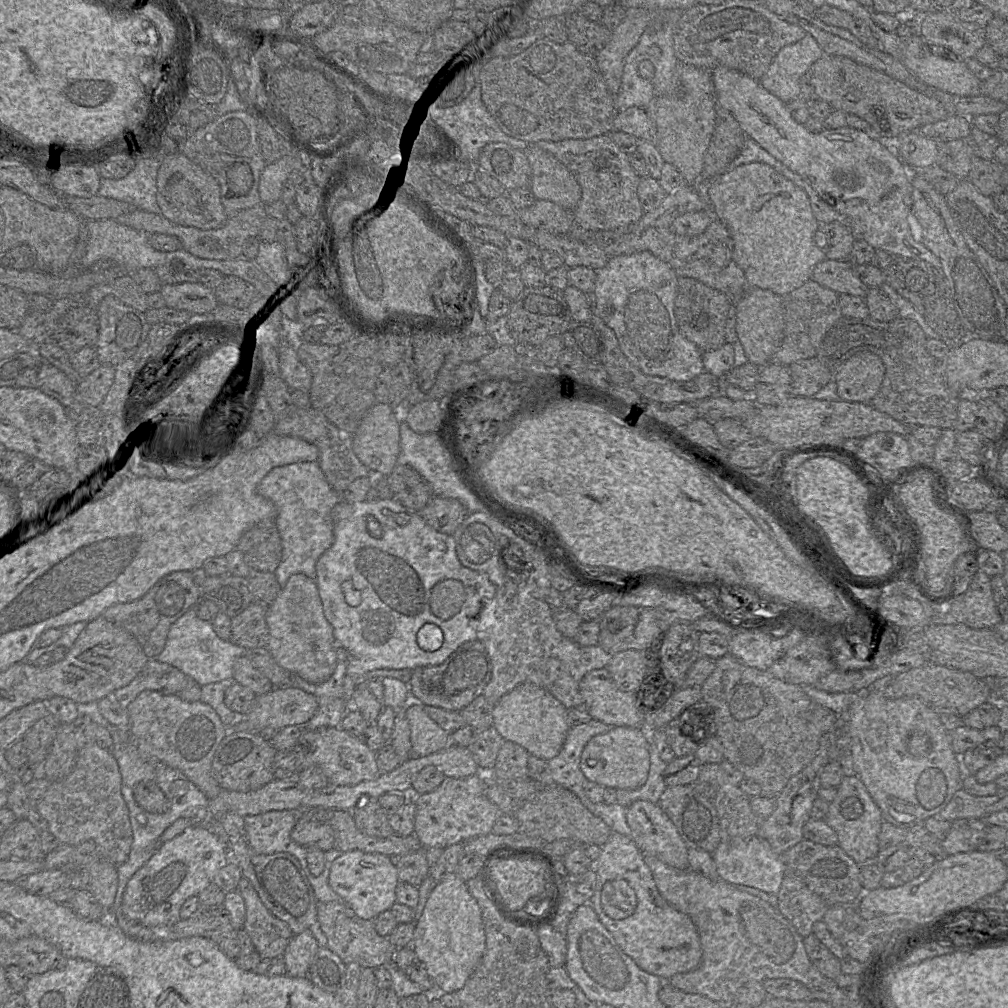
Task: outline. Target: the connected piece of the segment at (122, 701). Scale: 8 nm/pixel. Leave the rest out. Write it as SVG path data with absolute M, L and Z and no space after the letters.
M149 659L137 676L126 686L114 691L111 697L122 707L127 708L143 691L178 695L191 682L191 679L178 668L157 659Z

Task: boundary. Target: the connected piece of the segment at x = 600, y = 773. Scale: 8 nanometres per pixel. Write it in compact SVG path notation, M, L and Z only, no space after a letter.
M617 726L592 737L584 747L580 769L586 780L603 787L636 790L647 780L650 767L650 754L647 730L643 727Z

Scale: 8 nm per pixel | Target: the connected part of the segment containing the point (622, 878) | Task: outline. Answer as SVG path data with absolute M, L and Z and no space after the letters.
M613 832L609 839L601 846L601 853L594 863L594 870L596 872L596 889L593 896L590 898L589 903L593 907L594 911L599 917L601 923L611 933L615 942L620 949L628 955L642 970L645 972L660 977L663 981L668 981L672 976L679 973L686 973L696 969L702 960L702 948L700 943L700 937L697 929L692 920L684 913L673 908L659 893L656 884L653 879L652 872L648 865L644 861L644 855L637 847L630 836L625 836L616 832Z

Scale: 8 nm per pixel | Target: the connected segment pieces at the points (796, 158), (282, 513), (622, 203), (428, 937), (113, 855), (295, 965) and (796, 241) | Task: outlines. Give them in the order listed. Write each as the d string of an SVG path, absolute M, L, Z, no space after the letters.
M716 67L712 69L710 73L715 88L717 106L728 110L734 116L741 129L749 138L753 139L764 150L766 150L775 159L784 164L787 168L797 173L804 180L806 180L815 190L818 196L835 211L837 211L845 219L845 221L847 221L848 226L851 228L856 238L863 239L875 250L886 251L892 256L902 256L914 260L923 260L933 265L934 267L941 269L941 262L939 258L935 256L929 249L927 249L922 243L917 242L911 234L909 226L909 213L912 212L911 171L915 171L915 169L908 169L906 165L901 161L901 159L896 155L892 147L885 147L878 140L871 138L864 131L852 127L842 127L831 130L824 129L822 132L812 133L808 131L803 124L795 121L787 109L787 104L767 91L760 84L759 80L755 80L746 74L726 67Z
M318 461L297 462L273 468L258 484L257 492L270 500L276 509L275 525L282 541L282 560L274 574L281 587L293 574L302 573L316 579L316 564L334 541L331 511L343 501L343 494L333 489L326 480Z
M610 134L589 139L567 139L562 141L539 141L538 148L551 153L574 175L581 187L581 199L573 210L575 225L583 231L607 231L627 227L637 222L644 214L638 197L640 177L633 169L629 156L614 143Z
M456 872L439 881L431 891L422 915L415 923L410 947L426 968L435 994L456 993L475 971L486 947L484 924L477 901Z
M93 743L78 750L73 771L66 778L51 782L35 808L47 820L48 830L60 843L76 846L93 840L98 847L98 858L120 865L128 859L133 842L121 782L118 762L111 750Z
M309 930L293 935L282 955L286 974L293 977L307 976L309 966L319 948Z
M749 163L741 165L731 171L726 171L710 181L709 198L711 207L715 213L715 218L725 225L733 239L733 261L743 271L750 288L769 290L779 296L785 296L811 280L813 268L826 259L823 249L821 249L815 242L815 235L819 230L820 224L812 213L808 196L803 190L790 180L786 179L771 166L765 163Z

